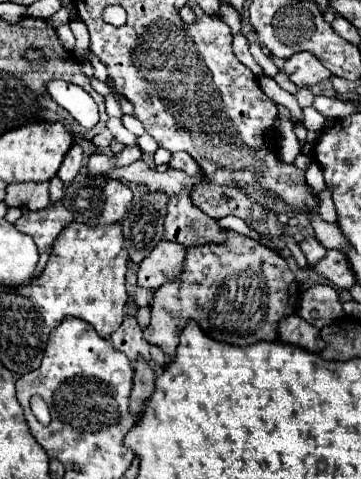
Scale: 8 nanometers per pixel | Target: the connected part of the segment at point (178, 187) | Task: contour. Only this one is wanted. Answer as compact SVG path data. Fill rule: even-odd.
M143 159L123 167L123 169L115 169L115 171L109 171L105 173L103 177L113 177L113 179L123 179L127 183L143 183L149 187L149 191L161 191L169 197L167 201L167 217L165 217L165 239L169 241L177 241L185 247L191 247L191 245L203 245L203 243L215 243L215 241L221 241L223 237L223 229L217 225L215 219L211 219L207 213L203 213L199 207L195 207L189 199L189 191L191 191L191 179L187 179L187 175L183 175L183 171L179 169L169 169L165 173L159 173L155 169L151 169Z

